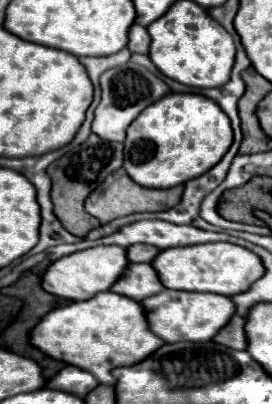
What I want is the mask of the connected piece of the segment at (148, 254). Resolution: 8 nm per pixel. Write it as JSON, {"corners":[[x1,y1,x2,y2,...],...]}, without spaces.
{"corners":[[132,244,126,248,126,258,130,262,150,262,160,250,156,246,148,246,148,244]]}

